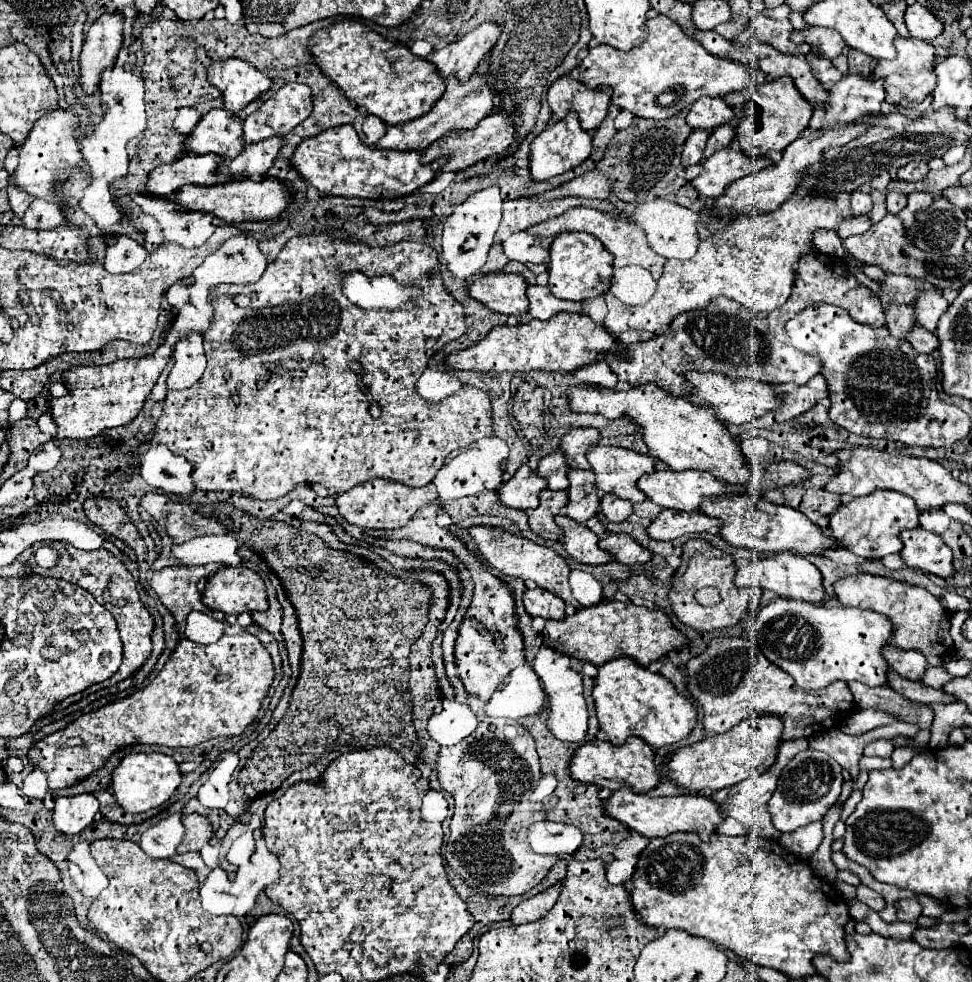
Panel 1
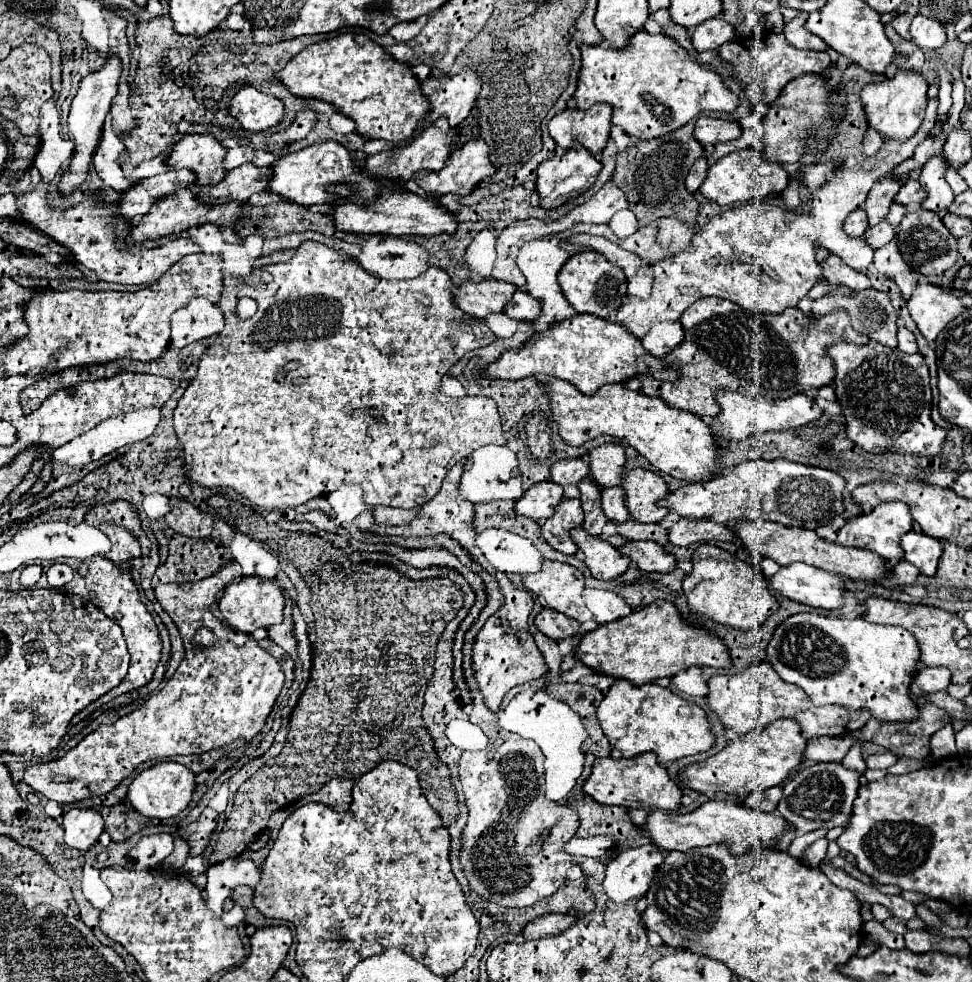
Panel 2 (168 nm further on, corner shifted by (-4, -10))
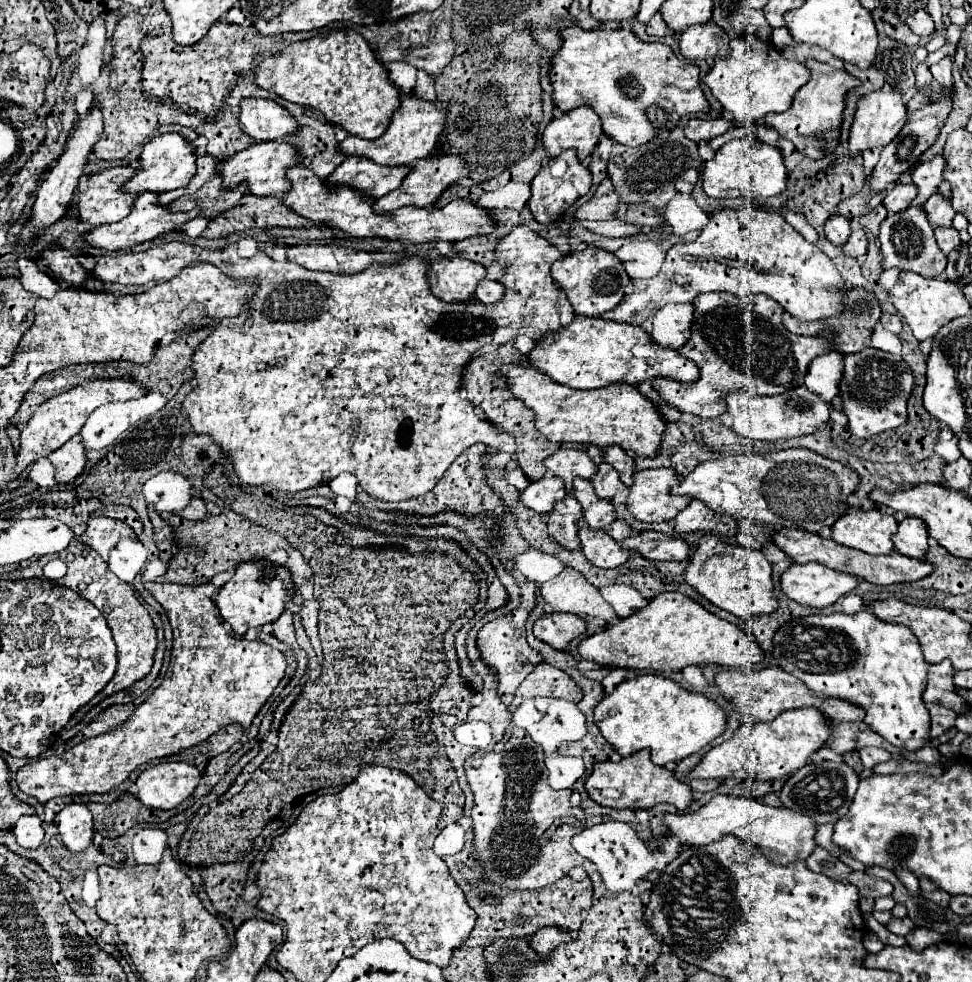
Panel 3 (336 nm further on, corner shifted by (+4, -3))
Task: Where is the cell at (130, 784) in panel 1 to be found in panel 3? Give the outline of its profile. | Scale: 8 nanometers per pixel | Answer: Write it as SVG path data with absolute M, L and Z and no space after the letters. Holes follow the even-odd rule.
M160 762L146 768L138 780L138 800L160 810L176 808L200 784L202 772L186 762Z

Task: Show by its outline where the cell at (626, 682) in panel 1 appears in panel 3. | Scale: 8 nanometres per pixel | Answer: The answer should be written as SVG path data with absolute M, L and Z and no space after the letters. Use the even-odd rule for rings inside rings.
M656 674L624 680L594 710L596 726L622 758L650 748L656 766L676 764L702 750L726 730L726 718L724 708L714 700L688 692L678 682Z

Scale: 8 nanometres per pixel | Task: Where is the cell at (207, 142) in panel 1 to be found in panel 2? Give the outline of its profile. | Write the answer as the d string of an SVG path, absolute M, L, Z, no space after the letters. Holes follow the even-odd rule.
M212 133L184 135L172 149L168 163L176 169L190 169L196 173L198 185L216 185L226 177L224 157L228 147Z

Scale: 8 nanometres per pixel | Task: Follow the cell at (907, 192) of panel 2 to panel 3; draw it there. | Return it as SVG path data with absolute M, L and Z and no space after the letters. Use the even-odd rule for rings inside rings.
M898 184L884 196L882 204L888 212L896 214L896 212L902 212L910 206L910 202L914 200L914 194L916 194L916 188L912 184Z

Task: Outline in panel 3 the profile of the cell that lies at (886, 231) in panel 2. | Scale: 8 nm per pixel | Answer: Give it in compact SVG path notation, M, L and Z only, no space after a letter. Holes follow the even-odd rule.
M862 228L852 230L848 242L842 246L844 254L848 254L848 256L852 256L852 258L864 256L864 254L866 254L866 248L868 248L868 240L866 240L866 234L864 234Z

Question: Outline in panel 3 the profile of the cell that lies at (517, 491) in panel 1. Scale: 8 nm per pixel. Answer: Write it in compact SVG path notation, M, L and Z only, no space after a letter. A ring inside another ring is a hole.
M544 476L532 482L522 492L522 504L532 508L538 514L548 514L558 500L564 500L568 494L564 490L564 480L558 476Z

